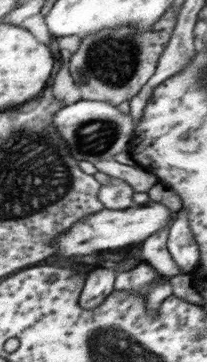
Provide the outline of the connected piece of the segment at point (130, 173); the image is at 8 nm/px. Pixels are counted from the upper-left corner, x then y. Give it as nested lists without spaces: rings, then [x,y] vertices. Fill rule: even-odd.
[[[111,158],[109,160],[97,160],[93,165],[99,172],[127,182],[131,188],[135,188],[135,192],[146,192],[151,186],[159,183],[154,174],[137,164],[128,166]]]

